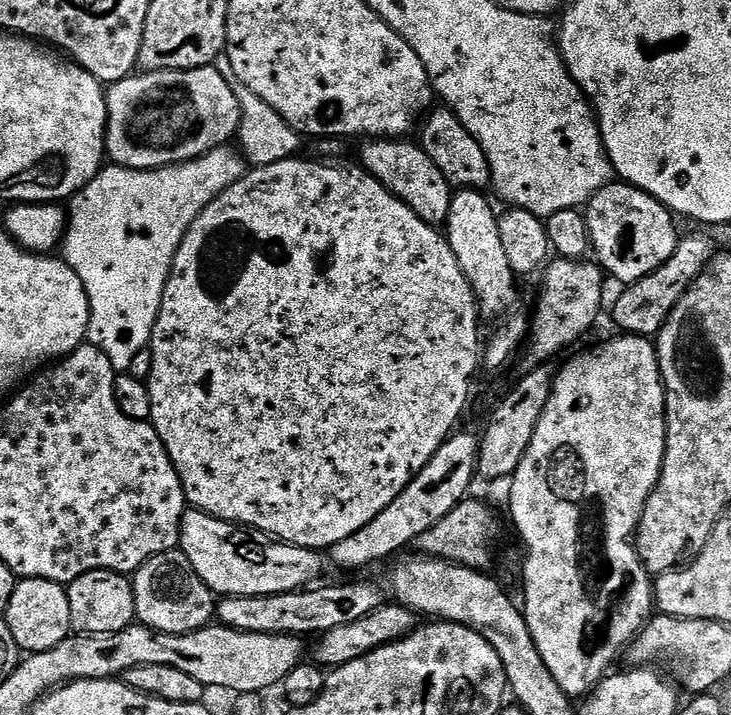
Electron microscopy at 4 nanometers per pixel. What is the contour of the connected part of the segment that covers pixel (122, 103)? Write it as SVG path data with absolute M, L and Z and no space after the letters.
M215 67L191 68L190 70L137 71L122 78L107 89L108 121L104 146L106 156L113 165L121 168L165 168L168 164L181 164L198 158L211 148L222 148L240 130L240 98L229 77L215 72Z

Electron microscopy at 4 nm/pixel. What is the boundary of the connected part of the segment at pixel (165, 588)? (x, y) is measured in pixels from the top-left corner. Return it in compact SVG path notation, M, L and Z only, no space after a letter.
M181 550L151 556L131 577L136 620L145 628L166 634L197 632L214 616L214 593L198 576Z

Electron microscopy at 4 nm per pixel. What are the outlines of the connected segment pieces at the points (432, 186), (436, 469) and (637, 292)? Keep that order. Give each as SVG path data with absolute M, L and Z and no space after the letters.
M368 138L360 148L359 163L382 186L406 202L427 224L443 225L450 214L454 189L446 182L446 174L434 166L434 158L419 143L408 138Z
M453 431L445 440L444 445L430 458L430 462L417 474L412 481L362 530L358 530L350 538L342 538L330 549L330 560L340 568L368 568L379 560L388 560L395 552L404 547L415 545L419 536L426 534L430 526L438 526L454 506L461 504L469 495L472 488L472 479L477 479L480 462L479 435L472 432Z
M707 235L688 236L679 241L674 254L658 270L654 270L646 278L627 285L624 293L616 300L612 308L612 320L621 333L630 336L647 336L655 338L660 335L662 326L670 318L674 306L686 294L686 290L696 281L708 267L714 255L714 244Z

